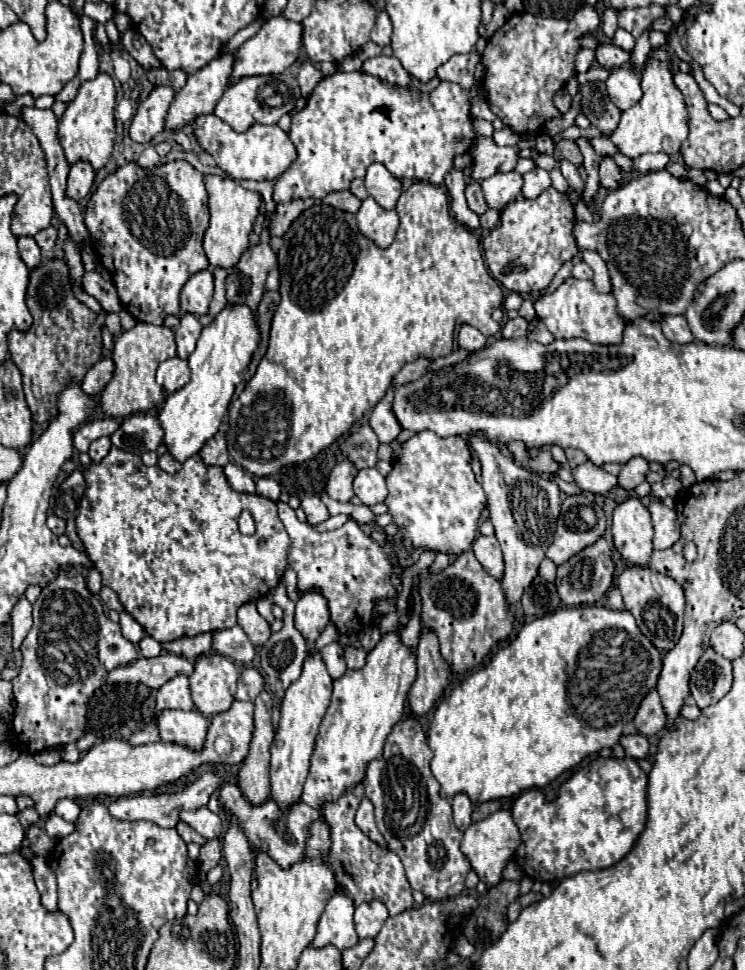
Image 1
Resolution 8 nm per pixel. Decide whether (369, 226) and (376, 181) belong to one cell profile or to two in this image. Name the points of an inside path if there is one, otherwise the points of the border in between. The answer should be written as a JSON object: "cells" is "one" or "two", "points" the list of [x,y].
{"cells":"two","points":[[369,197],[374,198],[374,200],[376,200],[376,202],[380,206],[382,206],[382,208],[384,208],[384,210],[395,209]]}

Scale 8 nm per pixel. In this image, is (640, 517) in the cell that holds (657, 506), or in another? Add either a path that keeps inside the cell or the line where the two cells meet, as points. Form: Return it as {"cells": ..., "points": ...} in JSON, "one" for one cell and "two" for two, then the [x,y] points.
{"cells":"two","points":[[649,508],[652,517],[654,531],[653,551]]}

